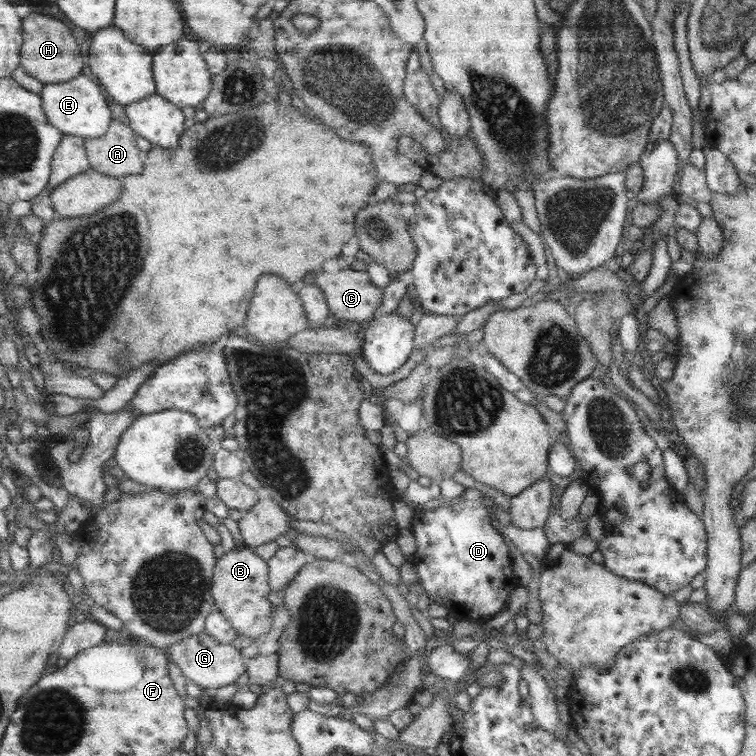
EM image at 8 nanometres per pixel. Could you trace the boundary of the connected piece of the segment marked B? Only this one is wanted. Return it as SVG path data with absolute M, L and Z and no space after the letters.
M253 547L231 550L219 558L212 591L215 592L219 610L228 616L239 634L248 636L253 643L266 638L274 630L274 604L270 600L273 591L270 563L256 554Z

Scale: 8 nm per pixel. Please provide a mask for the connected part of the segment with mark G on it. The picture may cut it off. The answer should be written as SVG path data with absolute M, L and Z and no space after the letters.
M194 635L189 639L176 643L167 651L170 660L177 664L182 670L182 675L185 675L188 681L193 680L200 687L208 690L234 684L249 669L247 666L248 659L244 657L244 654L240 654L240 649L232 644L221 643L212 636Z

